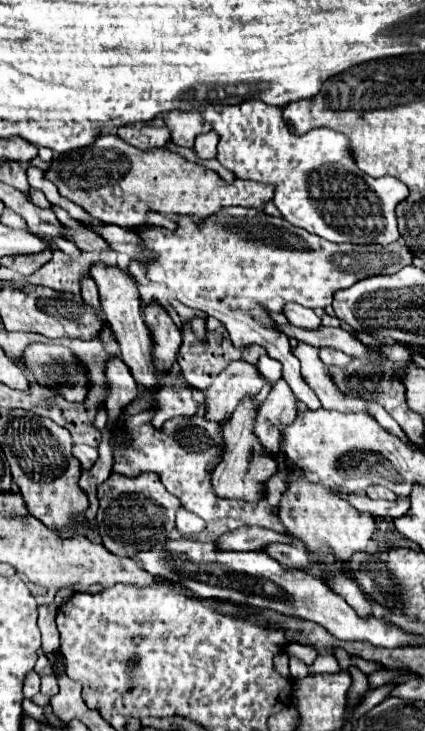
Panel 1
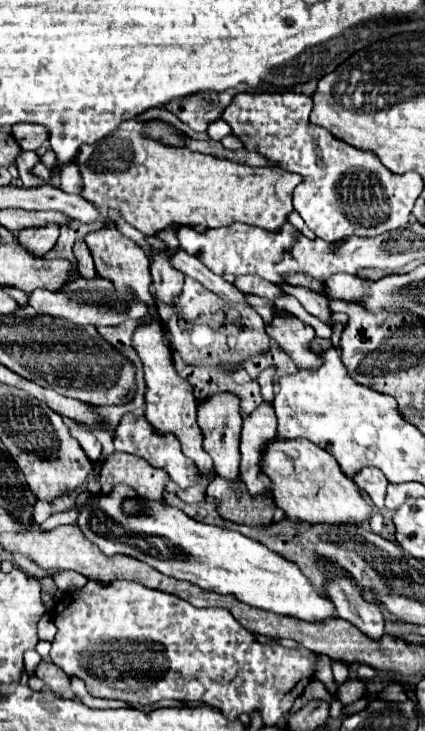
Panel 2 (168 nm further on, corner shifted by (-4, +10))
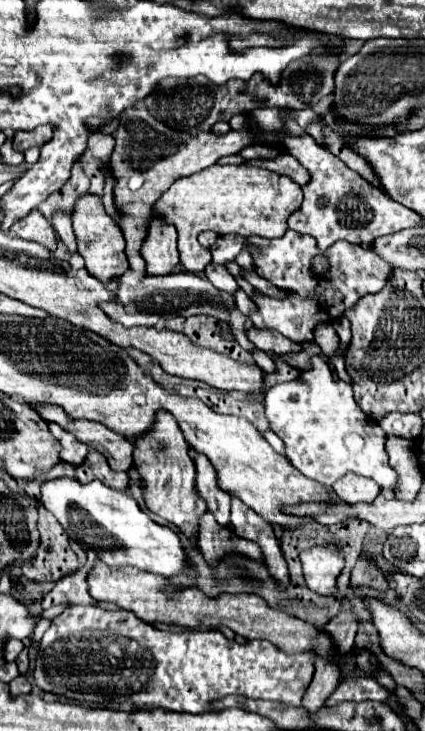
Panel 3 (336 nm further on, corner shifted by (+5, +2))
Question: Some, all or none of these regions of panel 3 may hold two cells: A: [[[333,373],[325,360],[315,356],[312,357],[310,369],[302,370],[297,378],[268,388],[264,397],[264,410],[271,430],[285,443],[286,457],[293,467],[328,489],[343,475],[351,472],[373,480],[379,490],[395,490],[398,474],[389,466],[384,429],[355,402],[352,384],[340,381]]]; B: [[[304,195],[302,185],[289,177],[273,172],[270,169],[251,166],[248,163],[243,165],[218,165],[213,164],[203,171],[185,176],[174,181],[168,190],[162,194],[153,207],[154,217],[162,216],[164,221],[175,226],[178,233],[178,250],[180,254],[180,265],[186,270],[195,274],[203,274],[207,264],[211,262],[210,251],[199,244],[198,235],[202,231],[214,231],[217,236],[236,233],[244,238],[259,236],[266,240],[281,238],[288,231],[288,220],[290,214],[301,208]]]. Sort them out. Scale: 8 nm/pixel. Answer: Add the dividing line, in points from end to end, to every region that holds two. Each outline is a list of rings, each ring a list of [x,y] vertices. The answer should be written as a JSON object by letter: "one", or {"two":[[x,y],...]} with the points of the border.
{"A":"one","B":"one"}

